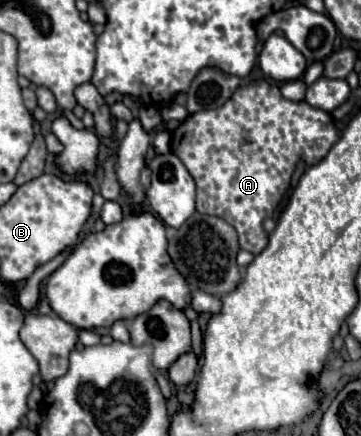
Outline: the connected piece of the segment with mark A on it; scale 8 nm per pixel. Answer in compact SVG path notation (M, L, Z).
M255 81L247 87L237 89L225 105L189 115L173 131L171 151L185 163L187 171L197 183L197 211L225 219L239 233L241 249L259 255L267 245L263 219L271 217L281 203L281 197L291 185L297 161L305 159L307 165L321 161L337 139L339 135L329 113L309 107L305 101L287 101L281 97L275 85L267 81Z

